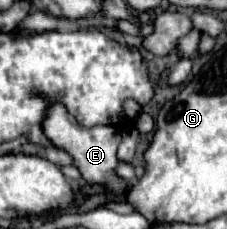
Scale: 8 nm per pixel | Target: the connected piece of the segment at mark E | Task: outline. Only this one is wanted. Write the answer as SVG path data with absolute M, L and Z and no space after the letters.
M54 102L54 106L50 106L50 110L46 110L46 118L42 122L42 128L44 128L46 138L50 138L50 142L56 148L68 152L74 158L74 166L80 170L80 174L86 182L104 184L112 192L124 190L122 178L118 178L114 174L114 168L118 164L116 148L118 148L118 142L122 140L120 128L116 128L116 126L92 126L90 130L86 130L86 126L78 126L78 120L66 110L66 106L62 106L62 102Z

